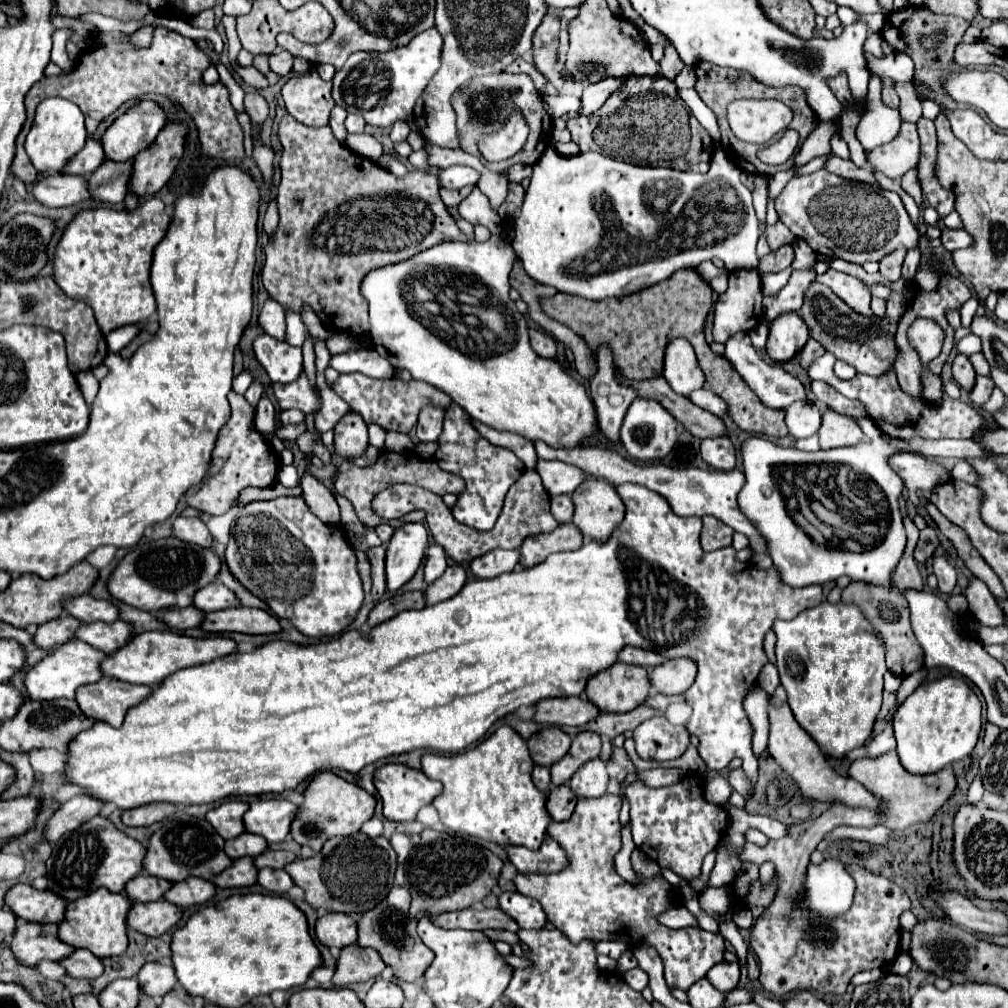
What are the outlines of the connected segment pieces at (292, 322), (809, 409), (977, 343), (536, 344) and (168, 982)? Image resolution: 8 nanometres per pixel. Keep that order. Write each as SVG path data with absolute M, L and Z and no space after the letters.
M286 311L286 341L290 345L296 345L296 347L302 347L306 335L308 335L308 329L306 325L302 323L300 315L294 315L294 311Z
M798 401L786 409L786 427L794 439L804 439L820 429L820 409L814 403Z
M970 333L970 335L966 335L964 339L960 339L960 341L956 343L956 349L958 349L960 353L972 355L972 353L977 353L982 350L982 341L980 341L974 333Z
M530 329L532 349L542 357L556 357L556 341L542 329Z
M146 963L138 973L140 989L150 997L162 997L178 983L172 965L160 963Z

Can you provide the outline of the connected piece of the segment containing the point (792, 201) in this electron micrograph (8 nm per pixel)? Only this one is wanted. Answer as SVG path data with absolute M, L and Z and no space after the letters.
M826 169L790 179L776 197L776 211L782 223L798 239L806 239L816 253L836 255L858 265L880 261L898 247L914 249L920 241L920 233L910 221L896 191L882 189L880 185L848 181Z

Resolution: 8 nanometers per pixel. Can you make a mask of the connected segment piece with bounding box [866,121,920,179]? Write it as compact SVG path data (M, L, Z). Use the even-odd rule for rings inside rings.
M902 121L900 133L886 145L866 151L868 163L882 175L890 179L900 179L906 171L914 169L920 155L920 139L916 125Z

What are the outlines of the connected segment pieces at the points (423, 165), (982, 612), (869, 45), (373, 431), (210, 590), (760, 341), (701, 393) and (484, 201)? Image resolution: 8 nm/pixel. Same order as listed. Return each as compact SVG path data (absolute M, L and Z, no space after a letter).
M420 149L420 151L414 151L408 161L416 167L416 169L422 169L422 171L428 171L428 173L434 173L438 177L438 171L442 171L440 167L428 167L428 153L426 149Z
M970 579L966 587L966 599L970 603L970 613L984 625L1002 625L1004 613L998 607L994 595L988 591L986 583L980 579Z
M870 33L866 43L864 43L864 51L880 57L882 55L882 37L878 33Z
M376 423L368 425L370 429L370 445L374 445L376 449L384 449L384 439L386 439L386 429L382 429Z
M210 583L204 589L198 589L194 595L194 607L206 613L228 609L232 605L238 605L238 597L222 583Z
M760 325L754 331L750 331L750 339L752 339L752 345L754 347L760 347L762 349L766 345L766 339L768 339L768 327L766 325Z
M698 389L698 391L694 391L694 395L690 393L688 399L698 403L698 407L704 407L706 411L712 411L718 417L728 417L726 403L718 395L714 395L712 391L708 391L708 389Z
M474 187L472 193L458 205L458 213L462 219L470 221L472 225L484 225L492 233L500 233L502 229L500 227L502 219L498 217L498 213L492 211L488 197L478 187Z

